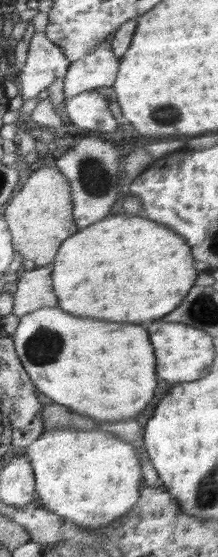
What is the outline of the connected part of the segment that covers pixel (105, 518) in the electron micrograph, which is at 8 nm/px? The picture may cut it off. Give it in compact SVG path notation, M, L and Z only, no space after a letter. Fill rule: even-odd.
M55 428L46 430L26 452L34 464L38 480L37 491L44 506L87 529L104 528L121 519L123 515L129 514L131 508L142 499L145 488L145 471L135 446L125 442L123 438L113 436L113 448L111 448L107 436L111 434L103 430L87 432L79 429Z

